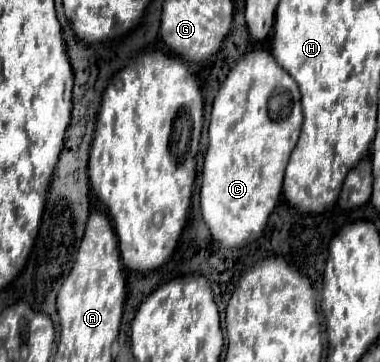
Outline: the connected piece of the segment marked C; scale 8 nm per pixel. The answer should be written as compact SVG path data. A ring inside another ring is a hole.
M252 46L228 72L218 96L214 98L208 126L208 148L202 164L200 210L212 238L222 246L242 248L262 234L282 192L284 168L300 136L300 126L302 108L296 80L292 80L292 76L280 68L268 48Z

